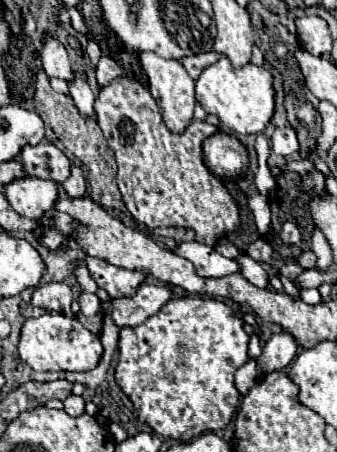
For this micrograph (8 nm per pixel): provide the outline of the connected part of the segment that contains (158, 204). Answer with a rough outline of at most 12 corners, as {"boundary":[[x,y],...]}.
{"boundary":[[130,76],[94,112],[126,208],[150,230],[192,228],[214,244],[240,224],[208,172],[194,118],[166,128]]}

